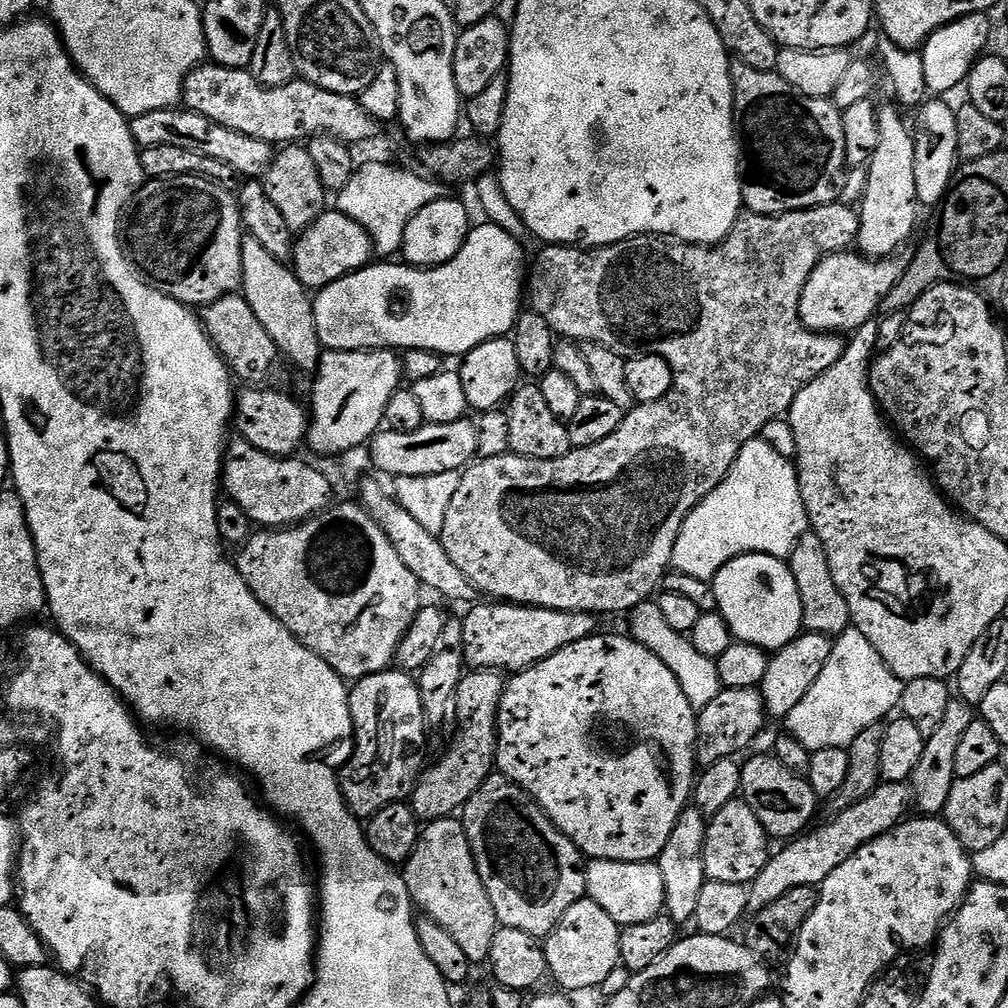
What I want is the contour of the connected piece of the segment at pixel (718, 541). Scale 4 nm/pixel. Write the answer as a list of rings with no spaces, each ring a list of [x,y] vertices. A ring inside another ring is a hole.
[[[757,438],[742,446],[724,481],[682,522],[671,567],[684,576],[711,582],[726,562],[747,552],[788,557],[809,528],[795,463]]]

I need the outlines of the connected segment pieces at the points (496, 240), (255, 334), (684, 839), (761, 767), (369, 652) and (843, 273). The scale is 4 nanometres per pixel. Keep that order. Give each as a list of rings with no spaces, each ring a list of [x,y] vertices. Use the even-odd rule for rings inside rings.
[[[481,222],[473,227],[468,234],[468,241],[458,250],[458,254],[450,262],[440,265],[439,268],[417,268],[407,262],[372,262],[367,268],[359,268],[349,276],[344,276],[338,282],[330,282],[330,286],[319,289],[315,293],[312,309],[316,319],[316,329],[321,345],[333,352],[367,352],[369,350],[407,350],[417,348],[418,350],[430,350],[438,353],[441,358],[456,356],[463,358],[467,352],[474,350],[474,346],[482,346],[482,342],[493,340],[499,336],[508,336],[515,329],[516,320],[520,317],[522,305],[520,305],[520,292],[522,296],[522,280],[520,284],[520,263],[524,260],[524,252],[521,241],[515,240],[510,234],[496,224]]]
[[[233,294],[218,298],[218,302],[203,309],[204,331],[212,340],[212,345],[228,365],[231,375],[237,381],[245,380],[248,386],[264,386],[272,376],[272,363],[278,360],[276,343],[263,329],[254,315],[254,310],[245,302],[243,295]]]
[[[695,806],[684,809],[678,822],[674,822],[674,830],[670,830],[670,839],[662,854],[658,857],[662,886],[666,886],[664,912],[677,926],[691,921],[698,910],[698,894],[702,894],[702,886],[706,882],[704,875],[704,839],[708,829],[708,820]]]
[[[771,754],[749,755],[742,764],[740,796],[748,803],[750,810],[758,814],[765,832],[773,841],[788,842],[809,831],[812,819],[816,816],[816,791],[808,785],[807,779],[799,772],[786,770]],[[809,823],[809,824],[808,824]]]
[[[339,503],[327,514],[321,515],[319,518],[313,519],[311,522],[305,523],[295,530],[253,531],[251,535],[249,535],[246,543],[242,545],[241,552],[244,553],[238,558],[235,557],[234,563],[236,569],[242,574],[246,586],[250,586],[250,590],[258,598],[258,602],[262,602],[264,609],[267,610],[274,619],[278,622],[282,622],[282,626],[286,626],[286,630],[290,630],[292,636],[296,637],[300,643],[305,644],[311,652],[318,654],[318,658],[322,658],[327,662],[337,674],[344,677],[345,681],[355,682],[366,678],[370,674],[387,672],[393,667],[398,646],[402,642],[406,630],[410,630],[414,618],[420,613],[422,607],[422,601],[420,601],[422,585],[420,581],[413,578],[410,573],[405,570],[403,562],[398,558],[398,550],[394,550],[394,546],[390,546],[386,534],[382,534],[382,530],[369,518],[367,512],[364,511],[359,503],[338,504]]]
[[[852,250],[827,256],[810,274],[800,295],[800,317],[811,332],[851,334],[881,311],[886,294],[894,290],[894,282],[902,278],[908,260],[897,258],[872,259]]]

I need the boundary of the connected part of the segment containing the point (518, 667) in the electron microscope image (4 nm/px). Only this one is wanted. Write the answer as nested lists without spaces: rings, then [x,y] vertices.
[[[484,602],[488,604],[480,604],[477,608],[472,608],[468,612],[468,617],[463,617],[464,626],[464,662],[469,669],[472,670],[505,670],[509,668],[509,673],[515,674],[524,671],[524,669],[534,666],[538,662],[542,662],[546,658],[550,658],[550,654],[554,654],[558,650],[562,650],[566,646],[570,646],[574,642],[582,642],[582,638],[597,635],[596,628],[597,617],[590,612],[555,612],[549,608],[530,608],[527,604],[509,604],[507,602]]]

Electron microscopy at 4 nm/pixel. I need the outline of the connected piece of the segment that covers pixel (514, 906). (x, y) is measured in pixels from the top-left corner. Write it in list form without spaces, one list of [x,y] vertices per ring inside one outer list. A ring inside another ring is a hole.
[[[499,774],[488,776],[465,802],[462,823],[499,927],[546,938],[562,914],[574,902],[585,899],[584,853],[552,825],[550,817],[513,780]]]

